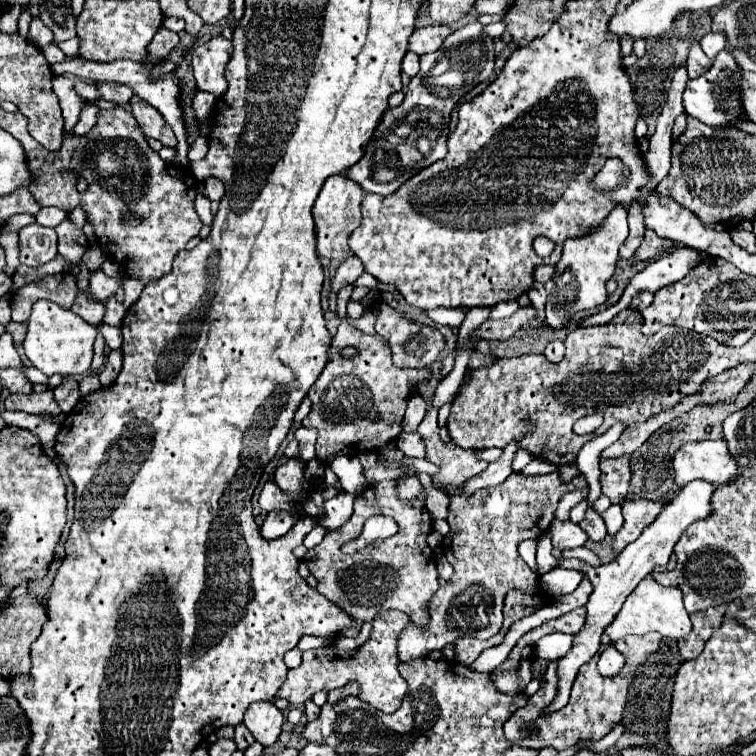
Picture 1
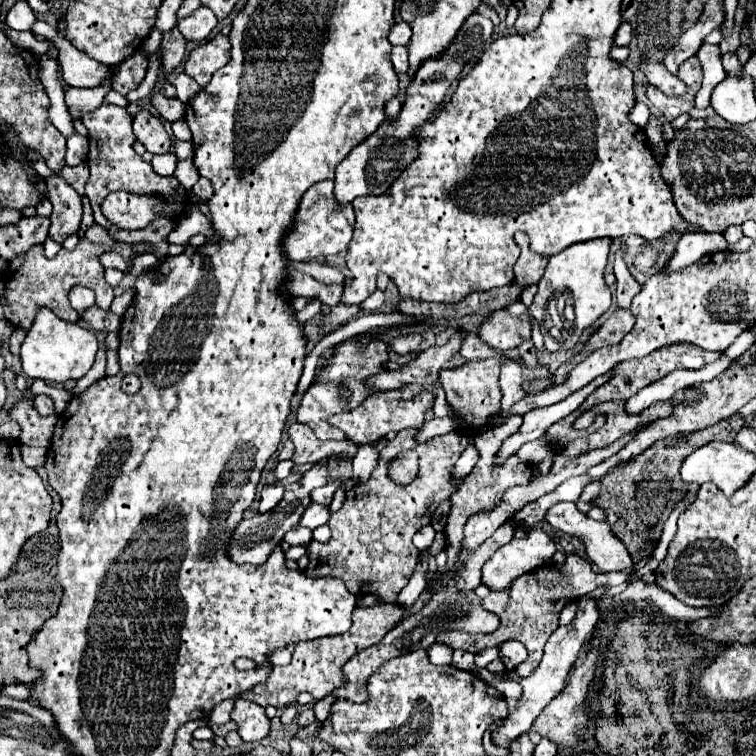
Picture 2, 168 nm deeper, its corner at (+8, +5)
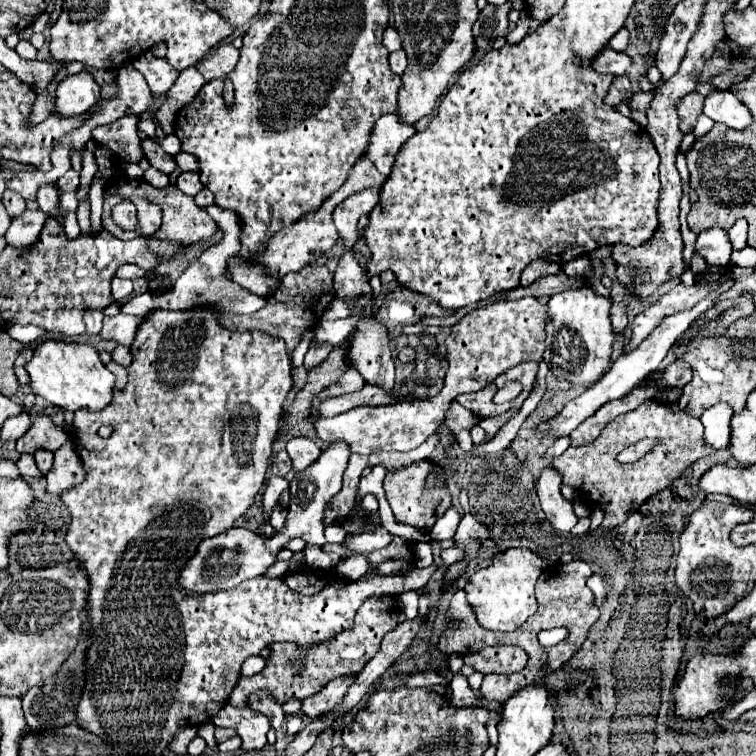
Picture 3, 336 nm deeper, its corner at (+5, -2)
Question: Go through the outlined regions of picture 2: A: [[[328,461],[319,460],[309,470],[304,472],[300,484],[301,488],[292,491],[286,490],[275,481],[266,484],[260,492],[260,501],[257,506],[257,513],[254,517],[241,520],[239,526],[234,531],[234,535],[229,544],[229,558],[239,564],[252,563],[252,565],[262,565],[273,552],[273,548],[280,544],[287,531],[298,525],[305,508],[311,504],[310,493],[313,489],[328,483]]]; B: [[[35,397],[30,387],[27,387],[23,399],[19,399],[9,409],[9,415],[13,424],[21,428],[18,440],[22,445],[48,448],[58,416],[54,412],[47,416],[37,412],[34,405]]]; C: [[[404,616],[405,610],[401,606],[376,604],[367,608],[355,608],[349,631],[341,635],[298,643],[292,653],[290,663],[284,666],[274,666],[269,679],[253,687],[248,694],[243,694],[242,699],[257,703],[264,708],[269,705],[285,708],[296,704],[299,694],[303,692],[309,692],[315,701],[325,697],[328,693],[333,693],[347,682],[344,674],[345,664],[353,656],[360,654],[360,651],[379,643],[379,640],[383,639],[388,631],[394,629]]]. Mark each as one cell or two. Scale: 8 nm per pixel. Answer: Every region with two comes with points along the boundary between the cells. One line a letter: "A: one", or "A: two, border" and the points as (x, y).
A: two, border (286, 490), (271, 510), (257, 512)
B: one
C: one

